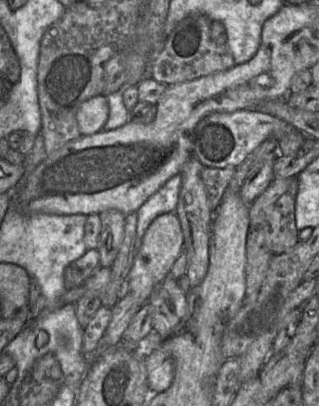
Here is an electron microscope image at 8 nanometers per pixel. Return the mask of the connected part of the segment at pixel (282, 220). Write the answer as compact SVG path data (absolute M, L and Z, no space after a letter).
M298 176L274 179L265 191L249 206L250 225L258 225L264 236L267 249L275 256L293 248L299 240L299 232L295 222L295 205L299 187Z

